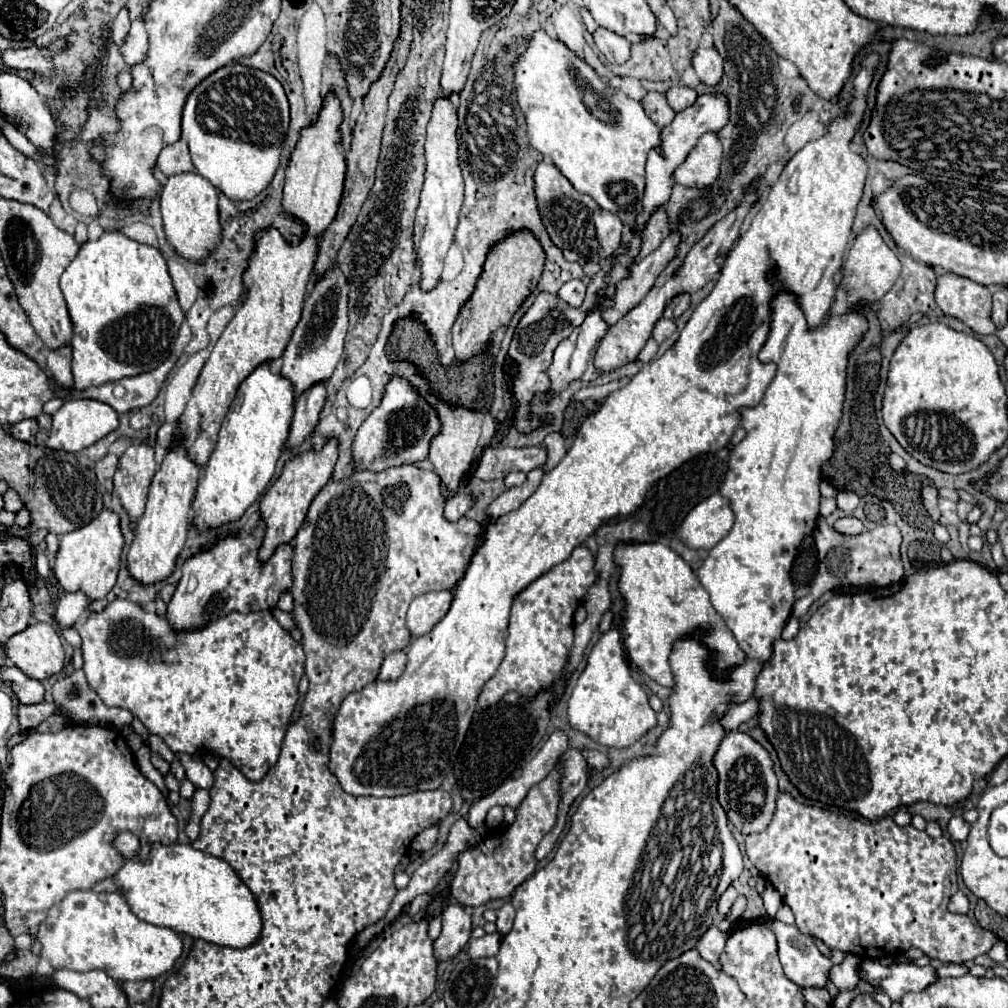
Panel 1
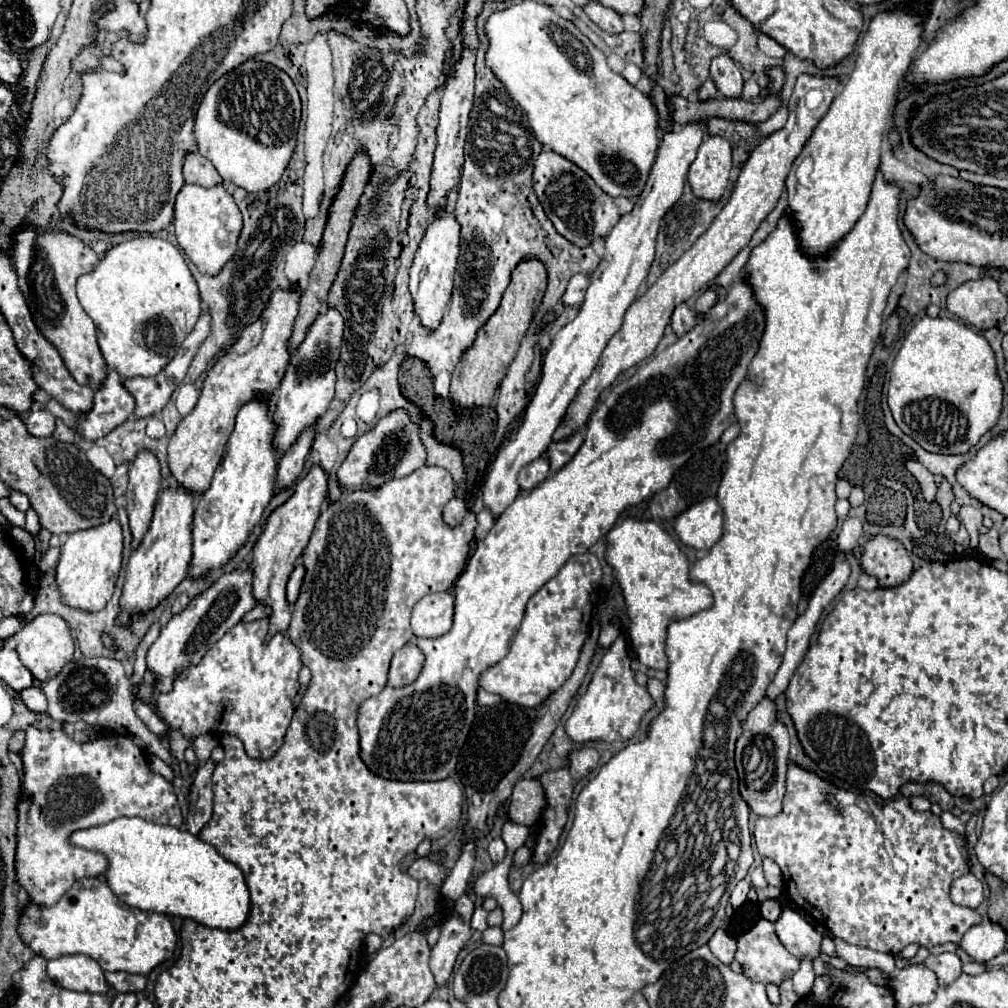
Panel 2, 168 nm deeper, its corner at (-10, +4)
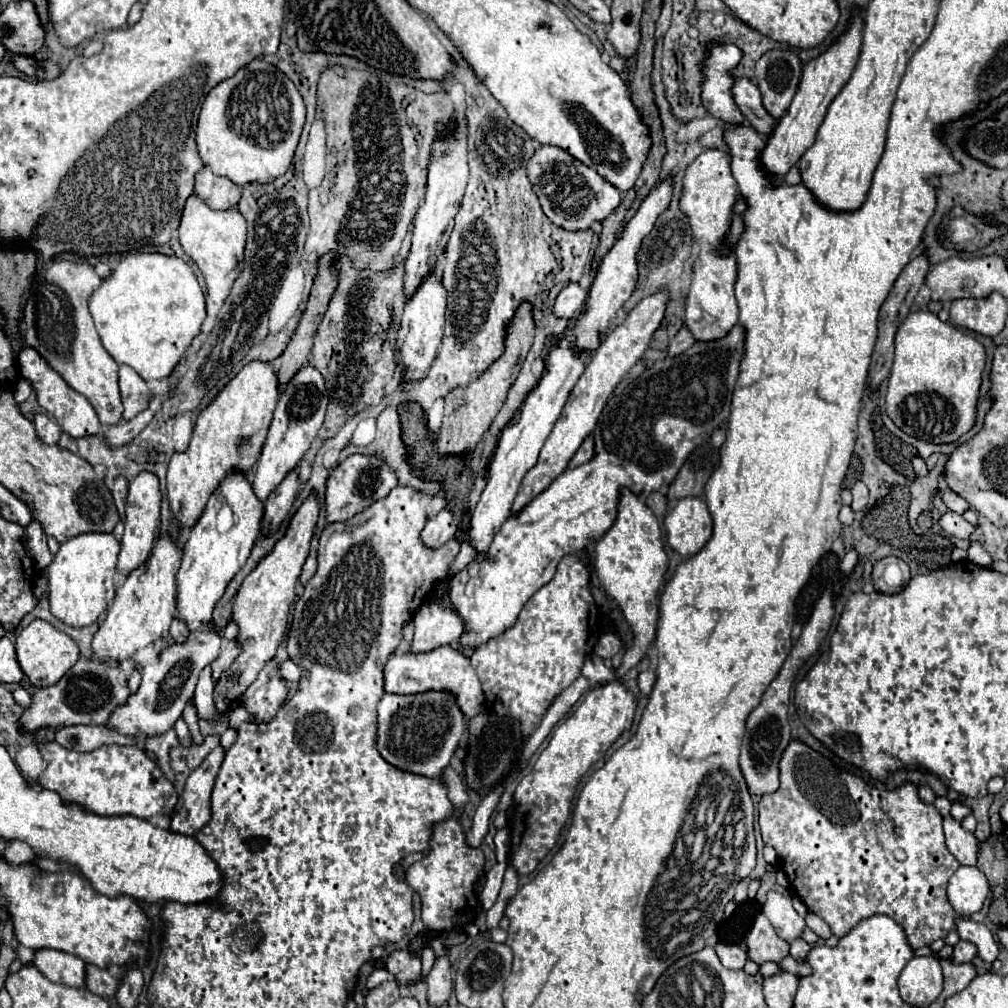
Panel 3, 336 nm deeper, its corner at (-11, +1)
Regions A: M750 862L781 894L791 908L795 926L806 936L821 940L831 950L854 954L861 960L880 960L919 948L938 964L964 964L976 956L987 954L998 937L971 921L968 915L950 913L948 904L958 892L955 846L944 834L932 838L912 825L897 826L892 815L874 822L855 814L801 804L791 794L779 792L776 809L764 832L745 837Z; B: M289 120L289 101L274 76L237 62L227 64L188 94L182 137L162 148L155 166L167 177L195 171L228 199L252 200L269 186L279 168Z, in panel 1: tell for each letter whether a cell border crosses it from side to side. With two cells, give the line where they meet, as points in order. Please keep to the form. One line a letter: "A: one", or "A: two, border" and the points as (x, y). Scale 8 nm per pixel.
A: one
B: two, border (182, 137), (188, 146), (190, 159), (195, 170)

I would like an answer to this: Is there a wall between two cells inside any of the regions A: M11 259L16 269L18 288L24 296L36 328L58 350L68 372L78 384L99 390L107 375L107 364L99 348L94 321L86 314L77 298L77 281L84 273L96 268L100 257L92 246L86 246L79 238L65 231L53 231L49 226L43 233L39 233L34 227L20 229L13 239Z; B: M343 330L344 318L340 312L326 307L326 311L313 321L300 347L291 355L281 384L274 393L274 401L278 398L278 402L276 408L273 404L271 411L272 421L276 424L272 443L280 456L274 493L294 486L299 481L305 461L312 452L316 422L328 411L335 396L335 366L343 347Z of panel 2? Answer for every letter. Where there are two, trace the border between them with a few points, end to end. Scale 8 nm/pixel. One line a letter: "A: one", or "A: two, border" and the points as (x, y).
A: one
B: two, border (314, 425), (310, 425), (280, 456)

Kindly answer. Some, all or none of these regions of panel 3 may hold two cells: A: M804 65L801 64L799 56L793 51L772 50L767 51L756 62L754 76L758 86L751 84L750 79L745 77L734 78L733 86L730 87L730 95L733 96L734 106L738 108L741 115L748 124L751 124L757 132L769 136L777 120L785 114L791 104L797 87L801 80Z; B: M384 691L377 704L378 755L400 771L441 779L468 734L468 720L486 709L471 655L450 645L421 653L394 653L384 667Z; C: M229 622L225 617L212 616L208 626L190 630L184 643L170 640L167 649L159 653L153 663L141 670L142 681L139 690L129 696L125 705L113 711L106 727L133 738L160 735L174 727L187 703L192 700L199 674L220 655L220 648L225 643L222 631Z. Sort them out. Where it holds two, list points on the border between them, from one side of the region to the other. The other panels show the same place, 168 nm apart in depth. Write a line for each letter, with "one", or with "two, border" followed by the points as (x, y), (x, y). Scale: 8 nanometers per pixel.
A: two, border (758, 86), (762, 106), (776, 120)
B: two, border (386, 693), (416, 693), (430, 689), (450, 690), (467, 720)
C: one

